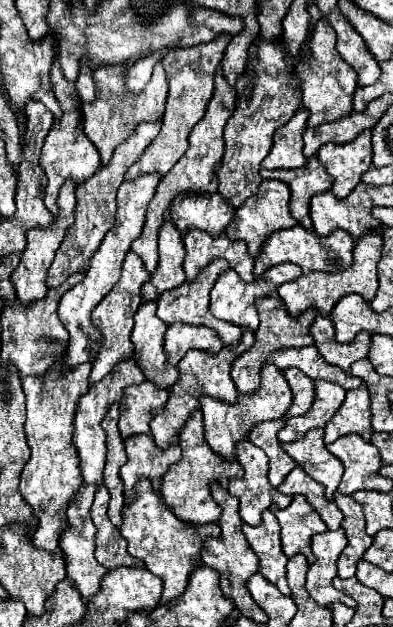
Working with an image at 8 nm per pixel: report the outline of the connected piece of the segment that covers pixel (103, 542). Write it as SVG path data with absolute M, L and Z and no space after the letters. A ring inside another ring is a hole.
M105 484L99 486L95 492L95 502L91 506L91 518L97 526L97 550L95 558L99 564L103 564L107 570L113 570L117 566L143 566L141 560L133 558L127 552L127 540L119 534L119 528L115 528L107 516L109 506L109 492Z

